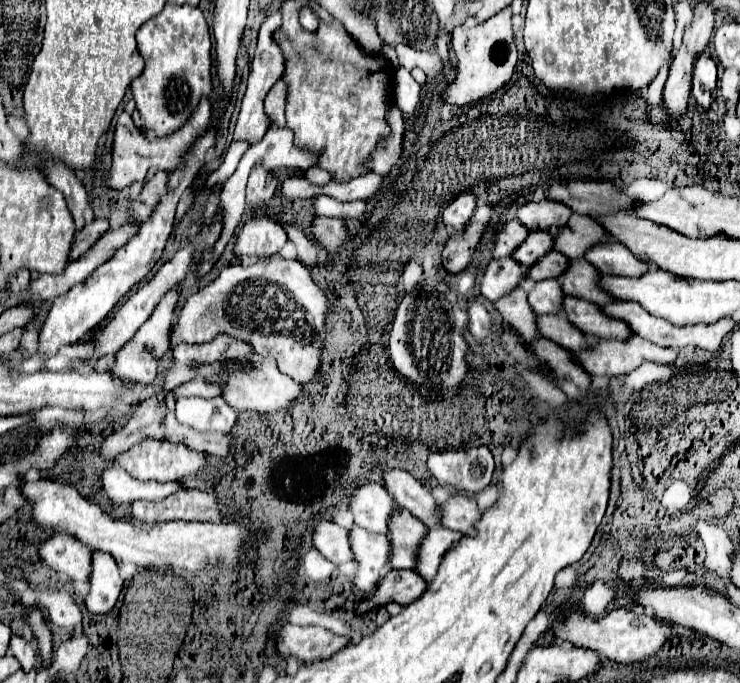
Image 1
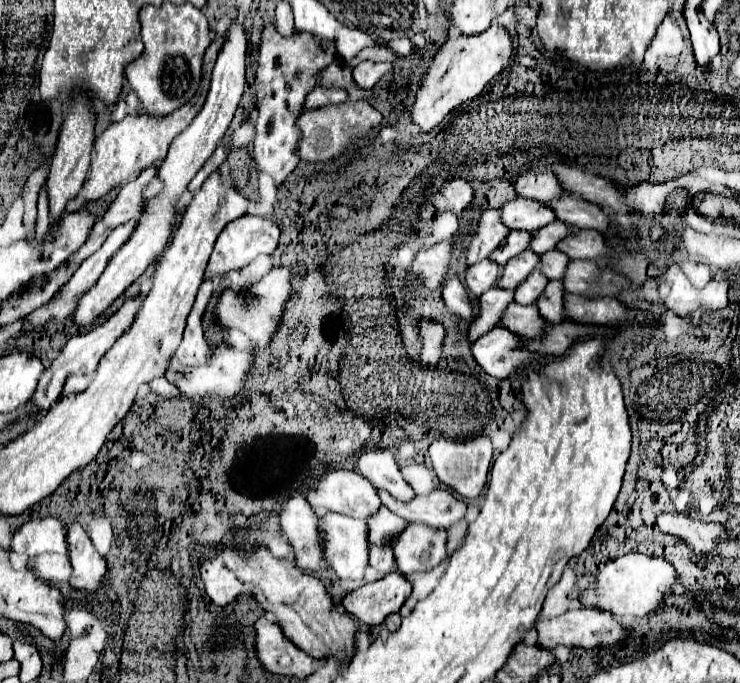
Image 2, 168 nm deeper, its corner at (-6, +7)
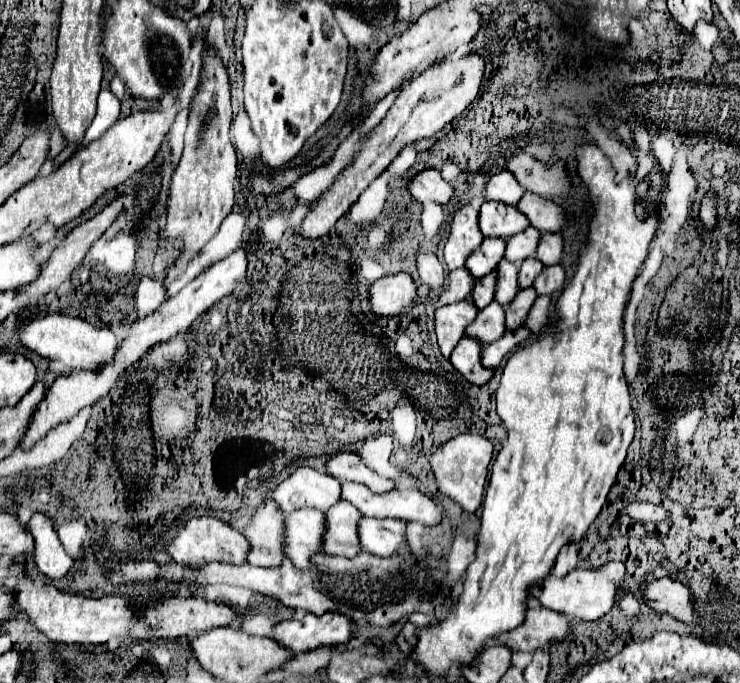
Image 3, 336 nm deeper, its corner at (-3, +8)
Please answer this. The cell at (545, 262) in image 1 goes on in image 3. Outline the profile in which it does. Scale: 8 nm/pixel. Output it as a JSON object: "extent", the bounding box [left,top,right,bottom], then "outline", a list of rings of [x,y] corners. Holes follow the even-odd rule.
{"extent":[470,272,496,310],"outline":[[[492,272],[492,274],[488,274],[488,276],[480,278],[480,280],[476,280],[476,286],[472,288],[470,298],[472,298],[472,302],[476,302],[478,310],[486,308],[492,302],[494,288],[496,288],[496,272]]]}

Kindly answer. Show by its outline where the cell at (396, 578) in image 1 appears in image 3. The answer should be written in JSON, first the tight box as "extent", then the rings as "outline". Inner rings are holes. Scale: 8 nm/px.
{"extent":[268,612,352,656],"outline":[[[326,612],[322,616],[306,614],[300,622],[278,622],[268,638],[282,644],[292,652],[292,656],[296,656],[300,652],[316,650],[320,646],[336,646],[338,642],[348,642],[350,626],[352,620],[338,612]]]}

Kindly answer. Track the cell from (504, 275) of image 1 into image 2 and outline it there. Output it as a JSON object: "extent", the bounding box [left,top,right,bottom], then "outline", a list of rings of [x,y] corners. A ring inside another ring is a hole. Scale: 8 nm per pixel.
{"extent":[465,259,501,297],"outline":[[[483,259],[467,269],[465,283],[467,283],[471,295],[479,297],[479,295],[483,295],[483,291],[497,285],[499,275],[501,275],[501,265],[491,259]]]}

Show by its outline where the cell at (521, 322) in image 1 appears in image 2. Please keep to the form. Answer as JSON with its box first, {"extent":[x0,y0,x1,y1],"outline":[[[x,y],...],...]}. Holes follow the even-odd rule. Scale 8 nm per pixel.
{"extent":[469,287,515,341],"outline":[[[493,287],[479,297],[481,309],[469,327],[471,341],[479,339],[479,335],[485,335],[485,331],[491,331],[491,327],[499,327],[499,319],[503,317],[503,311],[507,309],[507,305],[511,305],[511,301],[515,301],[513,295],[515,295],[513,291]]]}

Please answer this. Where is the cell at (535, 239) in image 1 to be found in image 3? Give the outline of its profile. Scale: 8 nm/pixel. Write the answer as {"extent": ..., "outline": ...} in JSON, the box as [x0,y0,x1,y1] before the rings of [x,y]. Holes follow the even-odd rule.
{"extent":[466,238,504,280],"outline":[[[484,238],[480,248],[468,256],[466,270],[474,276],[474,280],[484,278],[486,274],[490,274],[496,268],[496,264],[502,260],[502,256],[504,256],[504,240],[502,238]]]}

